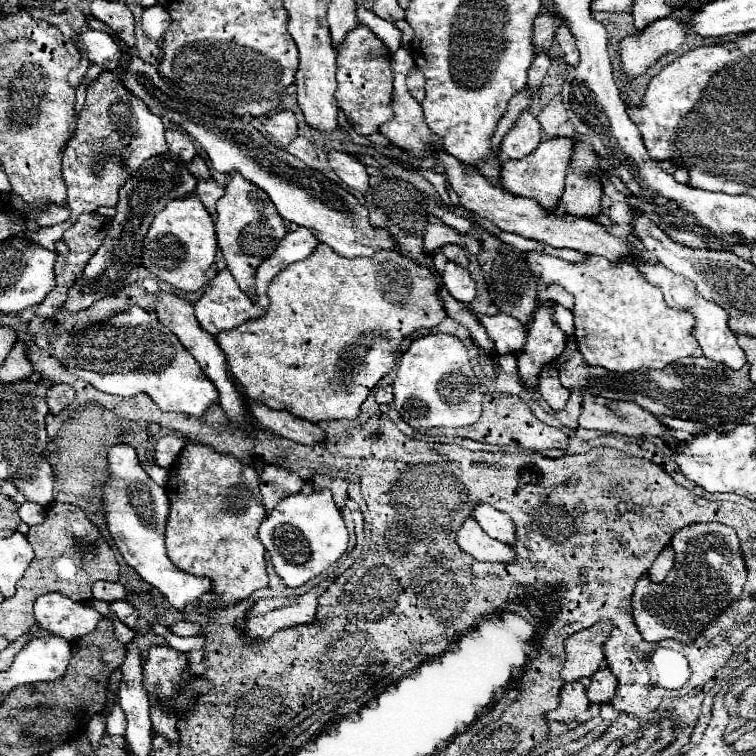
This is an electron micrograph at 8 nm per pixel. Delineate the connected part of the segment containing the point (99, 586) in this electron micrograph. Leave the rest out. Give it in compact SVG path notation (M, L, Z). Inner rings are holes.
M96 581L92 587L92 597L112 603L118 599L126 599L126 589L120 583L110 583L110 581Z

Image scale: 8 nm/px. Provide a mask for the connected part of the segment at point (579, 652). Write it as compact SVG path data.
M600 621L584 631L578 631L568 637L566 647L566 663L562 667L562 679L566 683L578 681L580 677L592 677L604 659L602 645L610 637L612 623Z

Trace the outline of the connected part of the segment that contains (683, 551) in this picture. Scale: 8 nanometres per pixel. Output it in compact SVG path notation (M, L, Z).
M697 523L686 526L674 535L672 547L676 551L676 571L678 571L676 589L682 589L684 595L672 595L664 585L650 587L650 579L642 577L636 583L632 595L634 621L640 635L648 643L658 643L662 639L676 639L686 645L692 645L698 633L704 631L704 627L708 627L718 615L722 615L728 607L732 607L732 601L742 597L742 587L746 581L746 565L740 553L736 531L722 523Z

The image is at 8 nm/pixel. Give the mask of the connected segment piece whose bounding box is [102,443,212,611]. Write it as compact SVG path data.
M118 443L108 451L108 479L104 483L102 493L102 509L108 531L122 553L124 561L152 587L156 587L178 611L182 611L190 603L198 603L200 595L208 593L212 583L210 579L186 575L178 571L174 563L170 563L164 547L164 527L166 515L170 511L170 501L166 497L164 487L156 485L148 473L142 469L136 449Z

